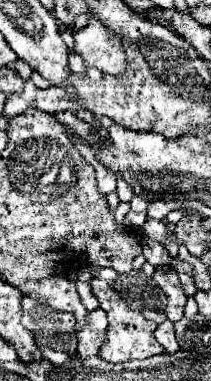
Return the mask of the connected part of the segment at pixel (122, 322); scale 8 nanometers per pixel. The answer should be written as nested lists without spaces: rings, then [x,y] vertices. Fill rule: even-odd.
[[[92,277],[89,284],[94,295],[100,297],[100,305],[106,311],[108,323],[110,323],[108,325],[108,341],[104,343],[104,347],[100,351],[100,357],[104,361],[108,361],[108,363],[124,363],[124,361],[146,359],[146,357],[164,353],[164,349],[160,347],[160,343],[156,343],[154,338],[157,325],[153,321],[147,320],[140,311],[126,307],[126,301],[114,291],[107,281]],[[105,303],[106,305],[108,303],[108,307],[105,307]]]

